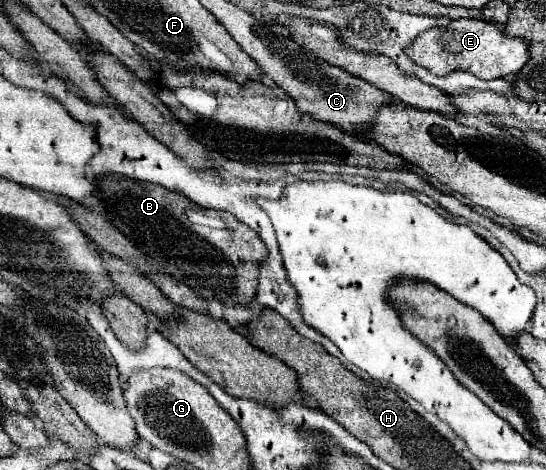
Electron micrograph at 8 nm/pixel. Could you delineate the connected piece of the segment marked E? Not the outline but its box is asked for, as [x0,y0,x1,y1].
[408,18,528,80]

